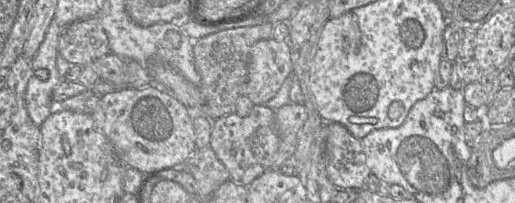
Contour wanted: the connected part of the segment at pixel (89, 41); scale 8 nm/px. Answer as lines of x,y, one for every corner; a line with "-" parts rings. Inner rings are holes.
98,16
82,19
61,28
58,54
69,63
90,65
108,53
108,38

